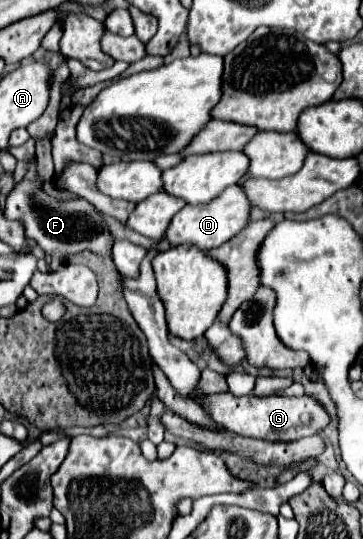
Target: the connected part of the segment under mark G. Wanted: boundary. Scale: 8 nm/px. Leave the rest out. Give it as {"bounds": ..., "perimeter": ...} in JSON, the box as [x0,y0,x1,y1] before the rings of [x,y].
{"bounds":[208,392,330,442],"perimeter":[[[230,392],[208,396],[208,408],[220,426],[248,438],[262,438],[268,442],[292,442],[304,436],[314,436],[330,424],[330,416],[314,396],[278,398],[278,396],[234,396]]]}

